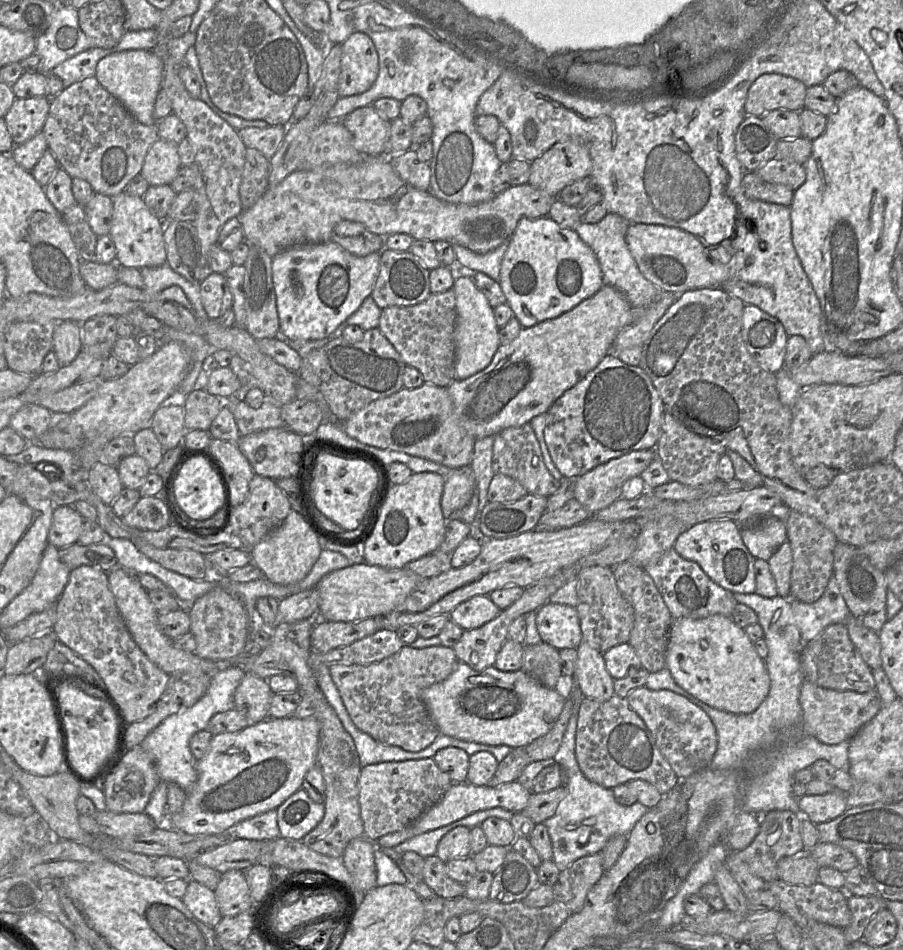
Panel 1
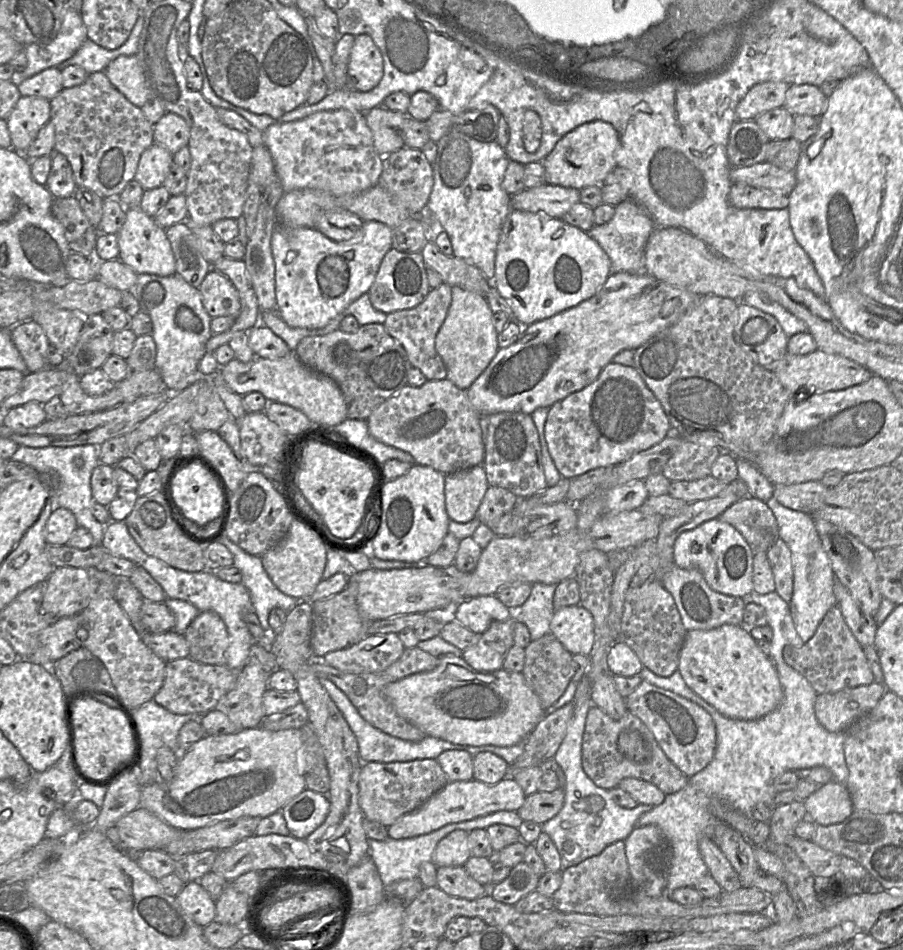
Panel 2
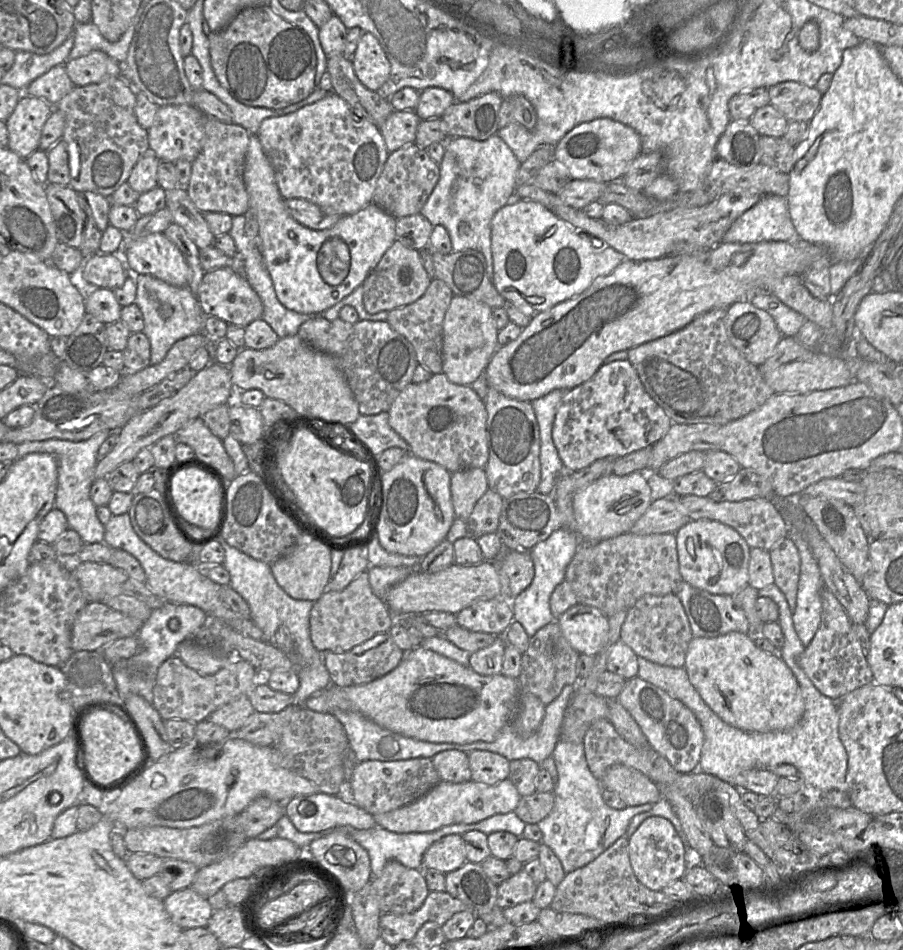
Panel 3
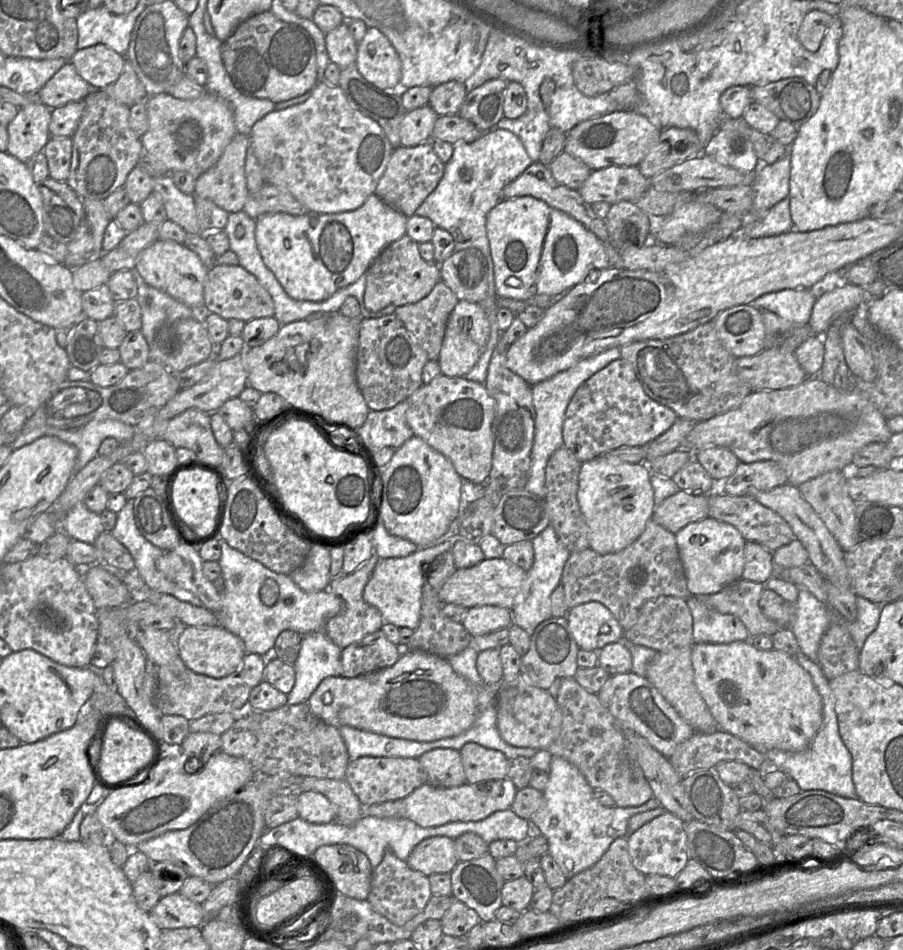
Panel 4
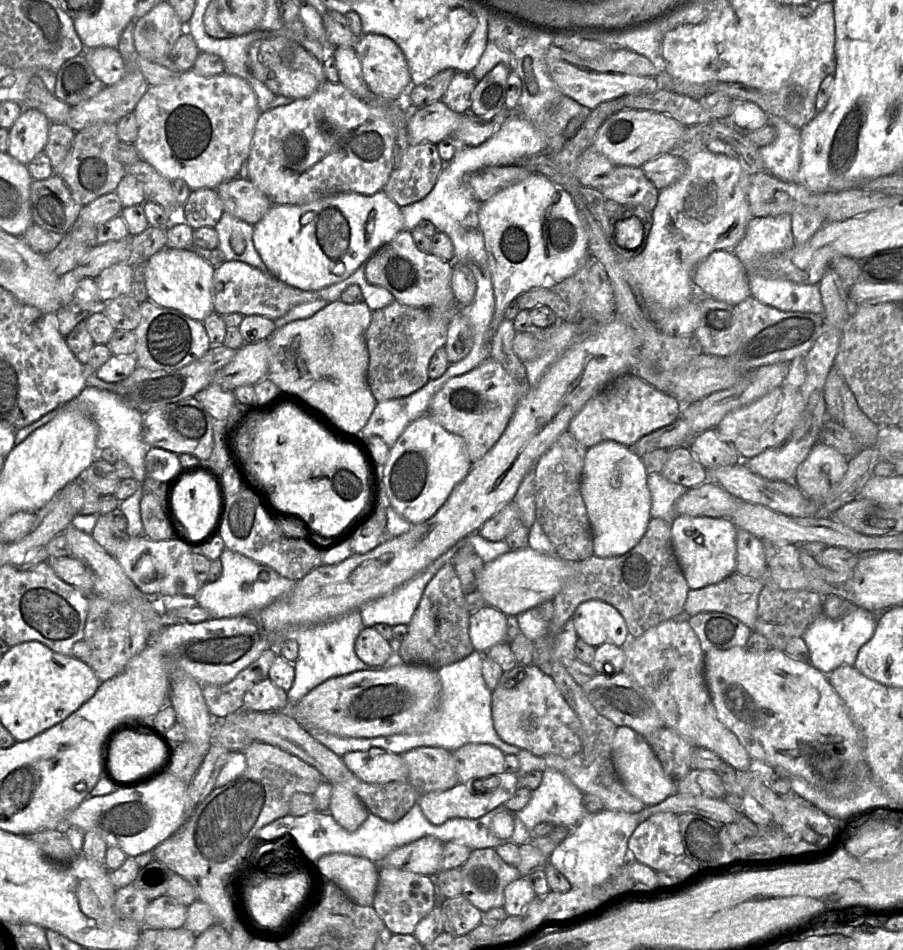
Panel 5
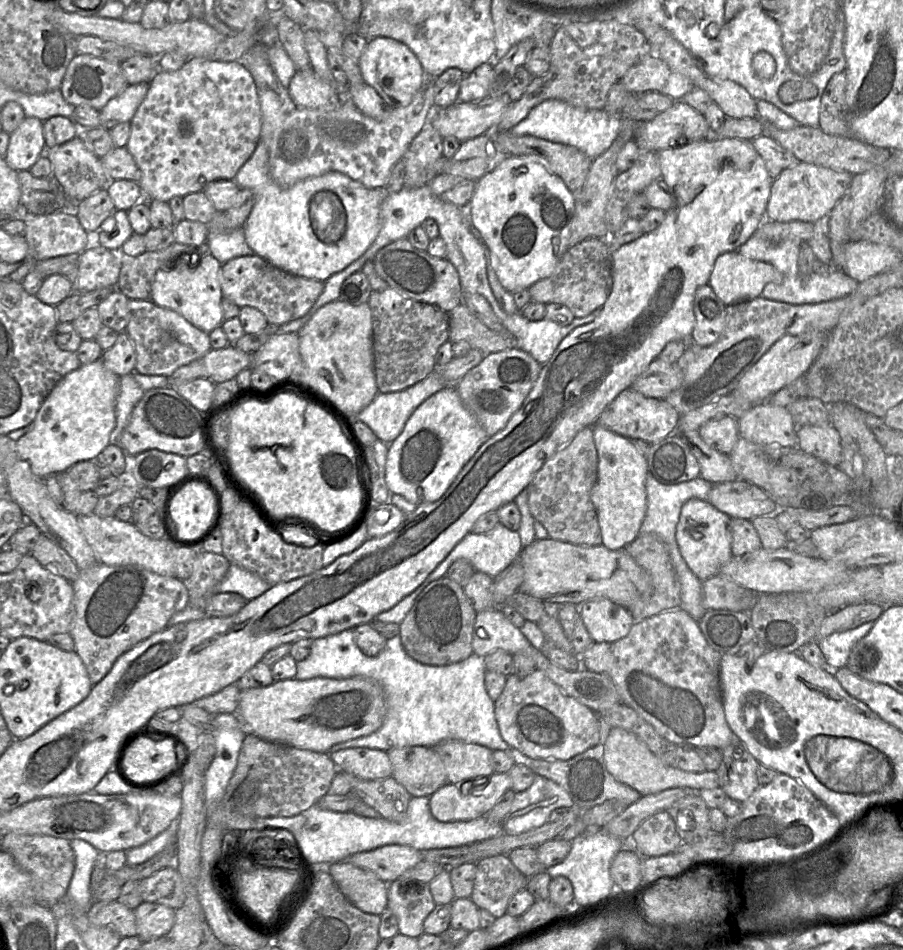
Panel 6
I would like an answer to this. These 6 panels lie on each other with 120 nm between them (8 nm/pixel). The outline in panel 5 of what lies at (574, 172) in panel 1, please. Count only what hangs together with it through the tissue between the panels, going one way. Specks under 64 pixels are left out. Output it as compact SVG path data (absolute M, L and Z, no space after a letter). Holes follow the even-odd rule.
M622 110L603 122L592 147L615 166L641 167L657 155L670 153L682 137L685 127L671 116L652 110Z

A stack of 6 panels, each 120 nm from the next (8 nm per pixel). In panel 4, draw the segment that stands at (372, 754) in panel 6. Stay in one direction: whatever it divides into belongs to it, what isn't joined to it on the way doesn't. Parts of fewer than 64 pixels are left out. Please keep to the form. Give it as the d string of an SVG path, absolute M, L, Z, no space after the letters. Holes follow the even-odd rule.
M363 756L351 760L345 780L352 788L363 807L402 799L427 783L426 773L417 758Z

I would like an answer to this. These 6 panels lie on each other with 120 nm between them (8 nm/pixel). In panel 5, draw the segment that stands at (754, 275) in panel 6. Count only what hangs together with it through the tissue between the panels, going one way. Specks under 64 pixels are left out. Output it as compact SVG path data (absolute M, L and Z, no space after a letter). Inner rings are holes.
M733 250L710 254L696 267L693 281L701 295L729 305L752 296L746 268Z

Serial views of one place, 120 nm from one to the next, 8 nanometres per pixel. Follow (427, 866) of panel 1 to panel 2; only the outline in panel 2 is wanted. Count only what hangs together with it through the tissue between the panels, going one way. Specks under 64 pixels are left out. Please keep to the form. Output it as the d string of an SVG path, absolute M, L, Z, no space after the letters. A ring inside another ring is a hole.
M463 866L438 867L436 879L437 887L449 896L475 900L489 893L488 887L474 880Z

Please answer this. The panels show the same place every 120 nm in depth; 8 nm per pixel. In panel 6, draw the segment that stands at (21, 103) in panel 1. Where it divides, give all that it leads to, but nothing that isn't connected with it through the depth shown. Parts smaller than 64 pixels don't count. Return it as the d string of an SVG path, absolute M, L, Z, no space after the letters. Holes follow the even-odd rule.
M25 117L9 135L5 162L15 171L29 170L46 150L43 122L34 117Z

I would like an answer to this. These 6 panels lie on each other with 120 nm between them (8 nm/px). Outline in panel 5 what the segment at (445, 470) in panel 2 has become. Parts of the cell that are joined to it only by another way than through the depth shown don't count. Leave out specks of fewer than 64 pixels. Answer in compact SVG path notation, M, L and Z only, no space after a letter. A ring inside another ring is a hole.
M487 358L471 371L447 381L432 398L427 414L447 431L463 438L472 464L495 445L518 403L518 386L504 367Z

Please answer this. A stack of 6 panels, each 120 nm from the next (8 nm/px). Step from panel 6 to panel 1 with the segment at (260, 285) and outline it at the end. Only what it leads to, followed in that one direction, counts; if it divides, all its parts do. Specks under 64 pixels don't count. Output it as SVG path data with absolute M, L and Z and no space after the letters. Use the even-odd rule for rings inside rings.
M208 273L199 284L207 317L215 320L232 309L233 296L223 274Z

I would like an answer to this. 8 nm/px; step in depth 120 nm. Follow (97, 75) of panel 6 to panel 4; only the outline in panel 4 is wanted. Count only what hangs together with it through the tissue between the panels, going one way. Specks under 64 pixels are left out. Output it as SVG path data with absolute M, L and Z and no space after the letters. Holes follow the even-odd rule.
M66 62L37 92L37 99L51 110L71 102L83 101L94 89Z

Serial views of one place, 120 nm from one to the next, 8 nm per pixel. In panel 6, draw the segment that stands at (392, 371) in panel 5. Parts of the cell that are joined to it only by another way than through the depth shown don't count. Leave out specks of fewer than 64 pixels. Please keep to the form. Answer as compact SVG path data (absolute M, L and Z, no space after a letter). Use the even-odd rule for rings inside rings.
M391 287L372 291L368 304L371 310L378 391L400 391L430 375L435 370L439 347L450 339L449 313L438 306L406 297Z

